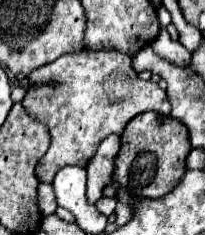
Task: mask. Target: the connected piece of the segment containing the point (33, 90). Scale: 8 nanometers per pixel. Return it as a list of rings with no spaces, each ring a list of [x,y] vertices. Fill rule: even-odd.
[[[81,50],[65,54],[49,66],[33,70],[33,74],[27,78],[31,80],[31,86],[23,98],[23,106],[33,118],[45,122],[51,132],[51,146],[37,166],[37,176],[41,182],[51,182],[61,166],[85,166],[97,144],[107,134],[121,134],[127,120],[133,116],[147,110],[163,116],[169,116],[171,112],[167,94],[155,82],[141,80],[131,66],[131,58],[119,50]],[[115,70],[127,72],[129,78],[105,78]],[[57,72],[61,72],[63,78],[55,76]],[[125,80],[129,80],[127,86]]]

